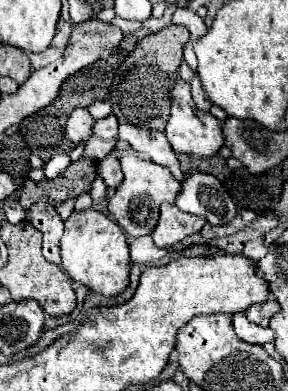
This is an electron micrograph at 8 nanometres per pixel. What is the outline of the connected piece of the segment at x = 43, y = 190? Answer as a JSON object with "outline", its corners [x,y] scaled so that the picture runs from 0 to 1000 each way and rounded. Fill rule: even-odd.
{"outline":[[[278,404],[250,414],[222,445],[194,450],[188,460],[111,465],[90,460],[69,496],[69,522],[104,532],[132,512],[160,512],[181,527],[215,522],[236,506],[264,506],[292,491],[313,491],[313,471],[333,455],[333,414],[313,404]]]}

